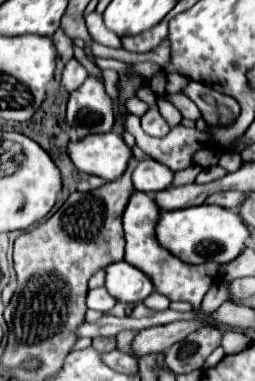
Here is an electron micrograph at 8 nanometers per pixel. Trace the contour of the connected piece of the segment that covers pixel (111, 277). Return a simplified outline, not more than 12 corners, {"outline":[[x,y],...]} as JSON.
{"outline":[[106,267],[106,289],[116,301],[142,303],[154,283],[138,267]]}

